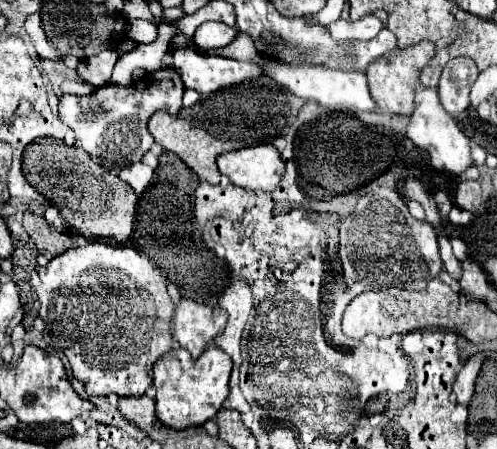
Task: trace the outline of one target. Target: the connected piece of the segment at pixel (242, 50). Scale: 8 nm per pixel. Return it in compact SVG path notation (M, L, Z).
M238 33L238 37L224 49L210 51L210 55L220 55L226 59L248 61L248 63L262 63L260 55L256 53L256 47L252 47L252 39L248 39L248 35L244 35L244 33Z

